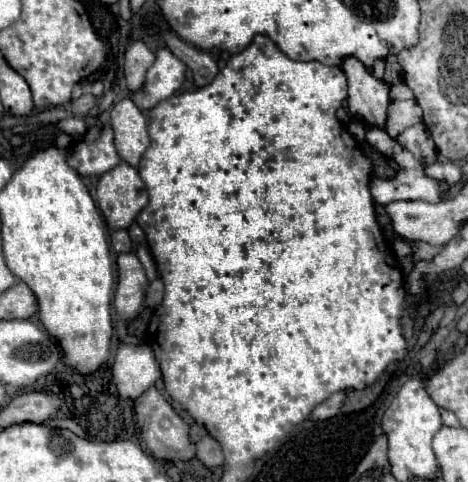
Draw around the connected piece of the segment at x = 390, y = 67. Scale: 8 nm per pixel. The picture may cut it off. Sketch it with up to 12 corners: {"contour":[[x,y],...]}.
{"contour":[[391,54],[385,58],[385,78],[389,86],[401,82],[401,66]]}

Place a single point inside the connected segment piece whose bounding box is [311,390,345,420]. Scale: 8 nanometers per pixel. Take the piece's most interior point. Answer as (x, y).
(330, 407)

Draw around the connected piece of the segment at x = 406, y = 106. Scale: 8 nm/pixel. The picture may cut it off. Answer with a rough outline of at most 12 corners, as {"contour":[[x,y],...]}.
{"contour":[[414,99],[391,100],[387,134],[397,138],[423,120]]}

